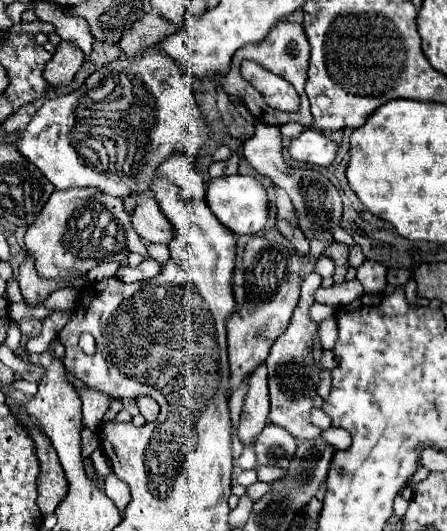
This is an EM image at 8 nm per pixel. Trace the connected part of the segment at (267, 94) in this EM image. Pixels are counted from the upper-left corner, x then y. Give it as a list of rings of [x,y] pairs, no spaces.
[[[252,61],[242,63],[242,75],[264,95],[266,103],[272,109],[274,109],[274,95],[278,95],[278,87],[288,87],[288,83],[284,83],[282,77],[270,73],[262,65],[254,65]]]

